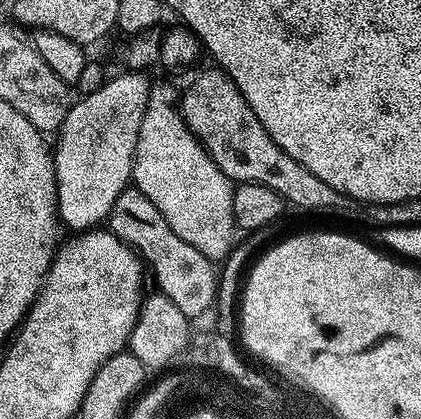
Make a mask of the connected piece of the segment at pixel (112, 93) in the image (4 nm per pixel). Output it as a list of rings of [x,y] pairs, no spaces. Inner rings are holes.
[[[124,70],[124,73],[112,78],[109,77],[104,84],[93,94],[86,95],[77,99],[69,107],[66,118],[63,120],[62,127],[59,128],[56,138],[58,138],[57,144],[54,144],[53,160],[55,162],[55,180],[56,180],[56,207],[59,221],[64,223],[75,232],[85,232],[95,229],[98,225],[101,225],[108,217],[110,210],[114,206],[114,202],[118,200],[121,194],[125,191],[131,183],[133,158],[137,150],[138,132],[141,130],[142,118],[145,117],[145,111],[148,108],[148,104],[152,99],[152,93],[150,93],[150,80],[147,77],[148,74],[140,70]]]

